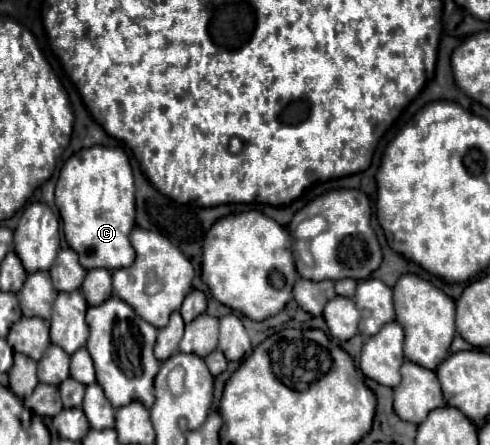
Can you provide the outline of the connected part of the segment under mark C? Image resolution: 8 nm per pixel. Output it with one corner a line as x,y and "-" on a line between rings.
95,145
81,149
61,167
55,187
55,205
63,221
69,247
79,255
83,269
125,269
133,265
129,233
135,227
135,183
129,159
121,147

